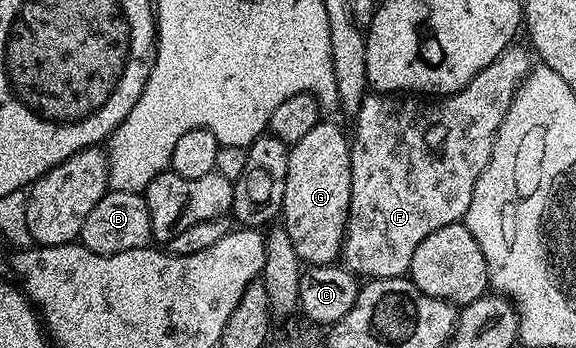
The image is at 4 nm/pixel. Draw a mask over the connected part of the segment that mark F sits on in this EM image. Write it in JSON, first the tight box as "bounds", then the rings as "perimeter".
{"bounds":[341,45,533,279],"perimeter":[[[512,45],[503,50],[493,62],[485,65],[469,85],[465,85],[460,91],[455,92],[438,100],[439,103],[434,107],[434,102],[424,101],[419,97],[396,97],[391,93],[369,93],[361,101],[359,112],[353,116],[355,123],[355,135],[350,136],[351,144],[351,200],[349,201],[349,218],[347,218],[347,231],[343,234],[343,249],[341,252],[342,266],[348,271],[355,272],[356,276],[366,277],[367,279],[398,279],[406,276],[411,269],[413,261],[413,252],[416,251],[417,245],[429,237],[436,229],[443,229],[450,223],[458,223],[462,220],[464,213],[469,209],[469,201],[473,201],[473,189],[477,189],[477,177],[485,173],[485,165],[489,165],[493,145],[495,144],[495,134],[499,131],[501,121],[513,101],[513,97],[524,86],[528,75],[532,74],[531,59],[533,55],[526,46]]]}

